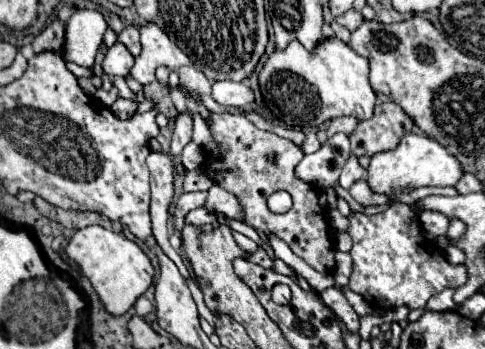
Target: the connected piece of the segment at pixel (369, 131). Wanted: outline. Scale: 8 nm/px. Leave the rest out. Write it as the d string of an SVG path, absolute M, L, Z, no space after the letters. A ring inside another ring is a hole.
M384 102L374 108L372 118L362 120L350 136L352 154L374 156L396 148L400 138L412 130L414 122L394 102Z

